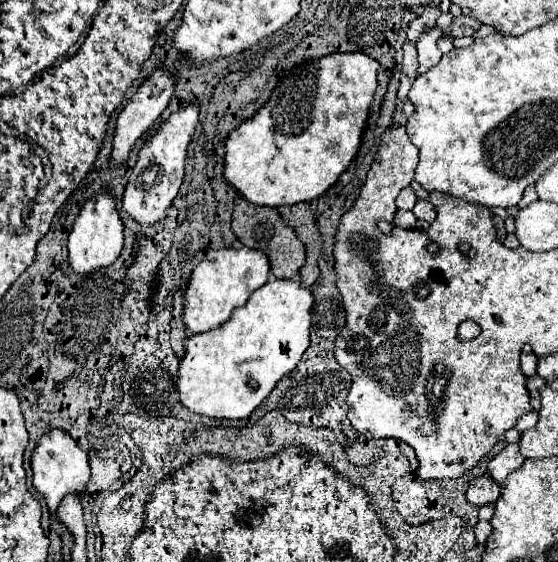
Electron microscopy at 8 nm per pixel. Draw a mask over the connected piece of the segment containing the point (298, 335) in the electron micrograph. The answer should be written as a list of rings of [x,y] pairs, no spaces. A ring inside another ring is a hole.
[[[269,278],[265,286],[261,286],[245,306],[237,308],[233,316],[205,334],[195,334],[185,342],[185,356],[179,362],[177,370],[177,392],[181,404],[195,414],[209,416],[209,418],[225,418],[225,420],[241,420],[249,418],[251,412],[269,396],[275,384],[289,374],[297,362],[301,360],[303,352],[309,346],[309,324],[311,324],[311,306],[313,294],[309,288],[303,288],[295,280],[277,280]],[[247,378],[253,378],[259,388],[249,390]]]

